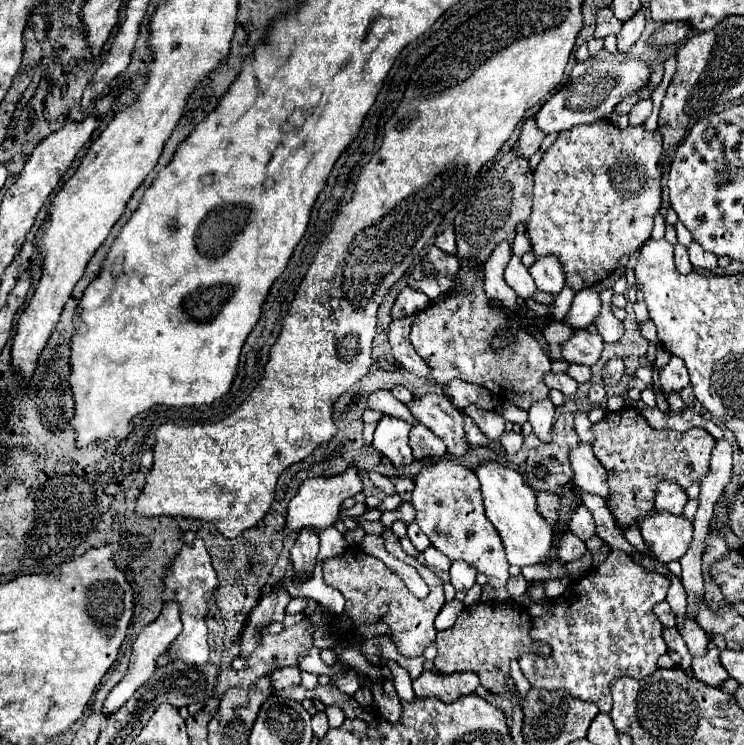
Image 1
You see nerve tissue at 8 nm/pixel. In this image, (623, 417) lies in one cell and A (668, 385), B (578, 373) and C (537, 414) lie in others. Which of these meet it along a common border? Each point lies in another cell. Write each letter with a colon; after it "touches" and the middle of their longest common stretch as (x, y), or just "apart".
A: apart
B: apart
C: apart

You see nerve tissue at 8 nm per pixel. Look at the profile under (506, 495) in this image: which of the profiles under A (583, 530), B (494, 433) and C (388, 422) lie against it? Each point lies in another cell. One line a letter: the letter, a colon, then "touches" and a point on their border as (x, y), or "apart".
A: apart
B: apart
C: apart

